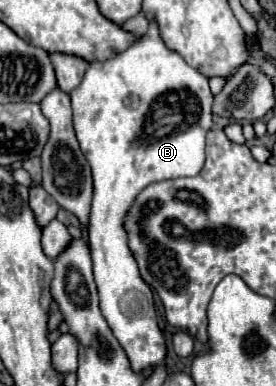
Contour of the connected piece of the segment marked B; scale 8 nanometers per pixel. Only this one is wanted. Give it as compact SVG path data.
M155 21L149 25L147 35L129 45L123 53L117 53L113 59L93 61L85 71L85 77L79 87L71 93L73 107L73 127L83 155L87 157L93 171L93 205L89 215L89 243L93 257L93 273L101 301L101 313L105 315L111 331L127 351L133 369L143 369L149 365L163 365L167 345L157 327L157 313L153 303L153 293L149 285L141 279L137 263L127 247L127 235L123 229L123 217L129 211L131 203L149 183L177 177L197 175L205 163L205 135L213 125L211 103L213 95L209 91L209 81L189 67L185 59L169 51L159 37Z

